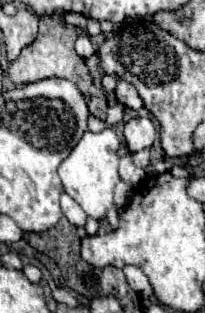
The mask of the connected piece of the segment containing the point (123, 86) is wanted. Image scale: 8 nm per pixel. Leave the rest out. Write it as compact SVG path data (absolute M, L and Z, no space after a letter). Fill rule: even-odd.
M118 80L116 84L116 90L114 90L118 102L122 102L126 108L132 108L132 110L140 110L144 106L144 102L140 100L136 88L132 84L128 84L126 80Z

